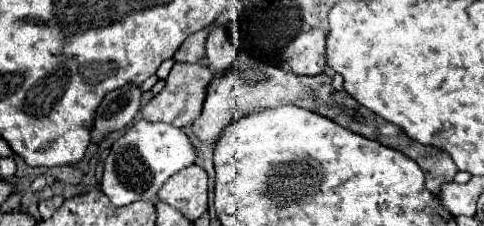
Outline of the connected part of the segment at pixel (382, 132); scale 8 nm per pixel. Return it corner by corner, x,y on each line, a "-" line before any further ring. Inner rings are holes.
238,54
238,60
234,62
234,66
226,74
214,76
212,82
208,84
204,110
202,110
200,118
194,120
192,134
202,144
214,146
216,140
220,138
222,130
226,130
226,126
230,126
230,122
234,122
236,118
258,112
262,108
276,108
276,106
284,106
284,104
294,104
294,106
306,108
310,112
316,112
320,116
326,116
332,122
340,124
342,128
348,128
348,130
352,130
360,136
366,136
370,140
376,140
376,142
380,142
388,148
394,148
394,150
406,154
408,158
412,158
424,170
424,174
428,174
430,182
426,182
426,188
432,194
438,194
440,184
450,182
454,178
454,174
458,172
456,164
442,150
438,150
434,146
430,148
430,146
412,142
398,126
394,126
390,122
384,122
382,118
372,114
368,108
360,106
346,92
336,92
332,88
332,78
330,76
326,76
326,74
298,76
294,72
284,72
284,70
280,70
276,66
270,66
270,64
260,64
252,56
244,58
244,54

